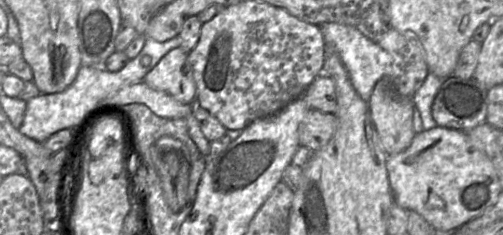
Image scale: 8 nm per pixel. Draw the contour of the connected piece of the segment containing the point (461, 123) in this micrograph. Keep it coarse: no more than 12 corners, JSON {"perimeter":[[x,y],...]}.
{"perimeter":[[448,77],[434,98],[439,127],[486,122],[487,94],[473,78]]}

